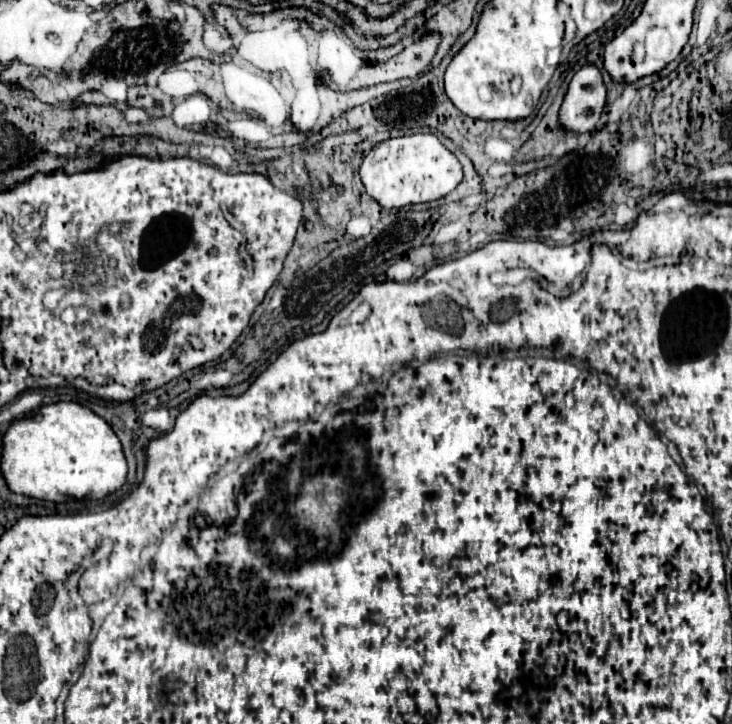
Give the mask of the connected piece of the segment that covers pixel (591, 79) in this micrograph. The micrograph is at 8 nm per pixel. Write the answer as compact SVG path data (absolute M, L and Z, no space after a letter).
M582 66L564 96L560 108L560 126L572 132L590 132L602 116L606 104L606 86L600 68Z

